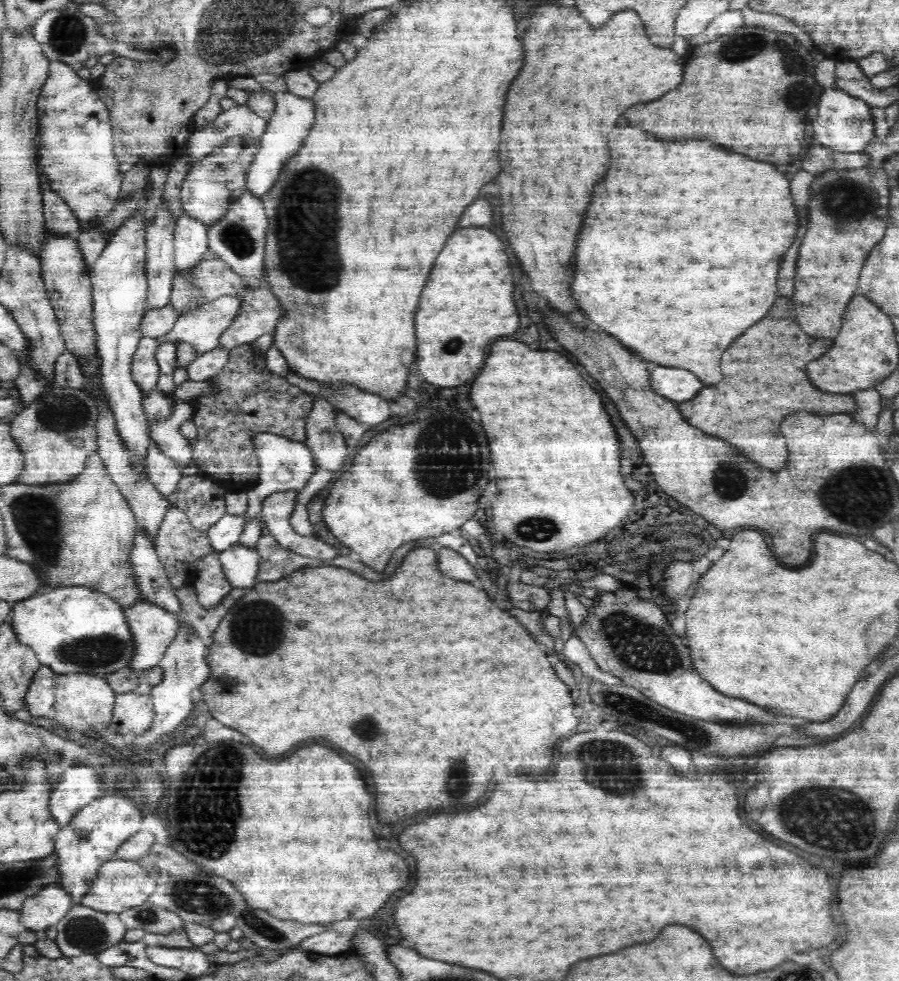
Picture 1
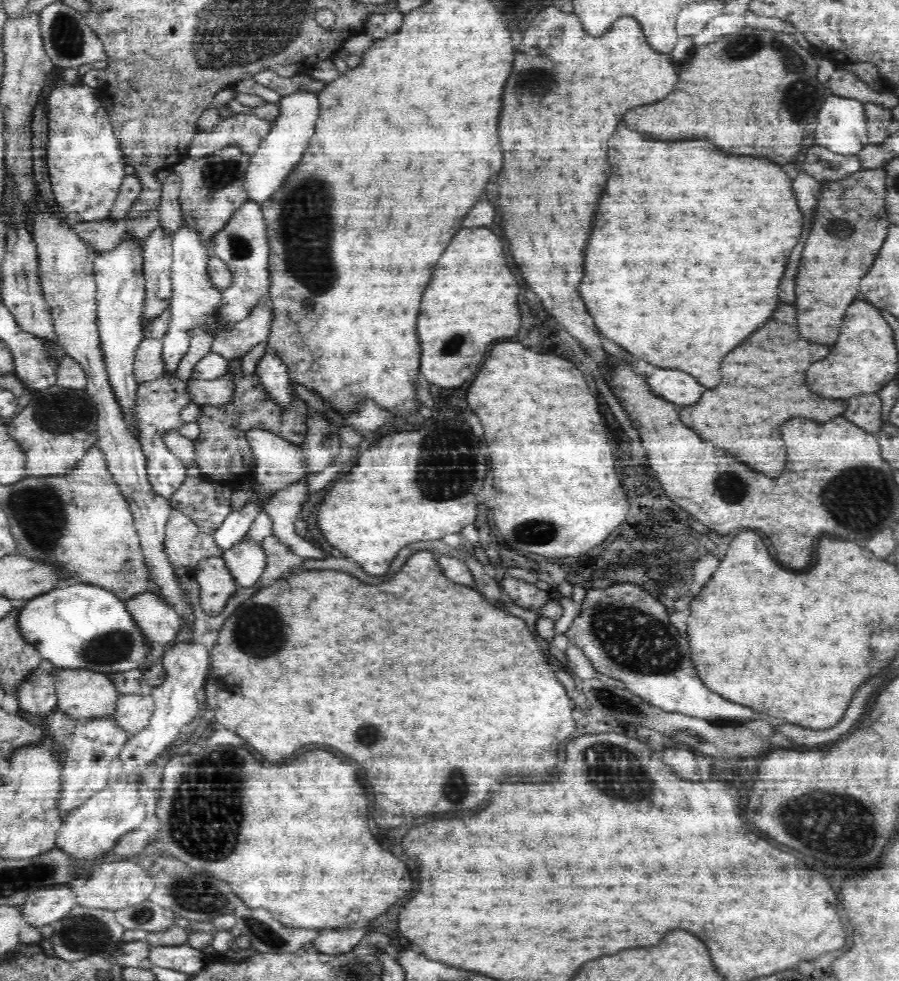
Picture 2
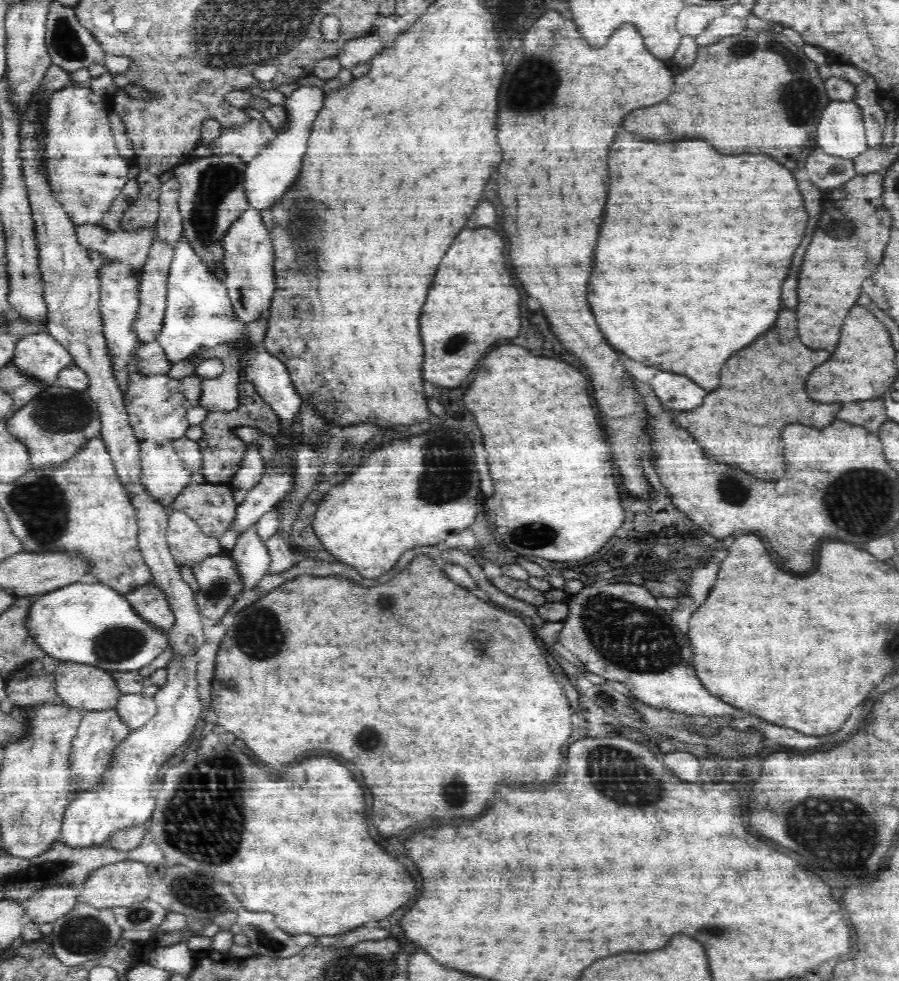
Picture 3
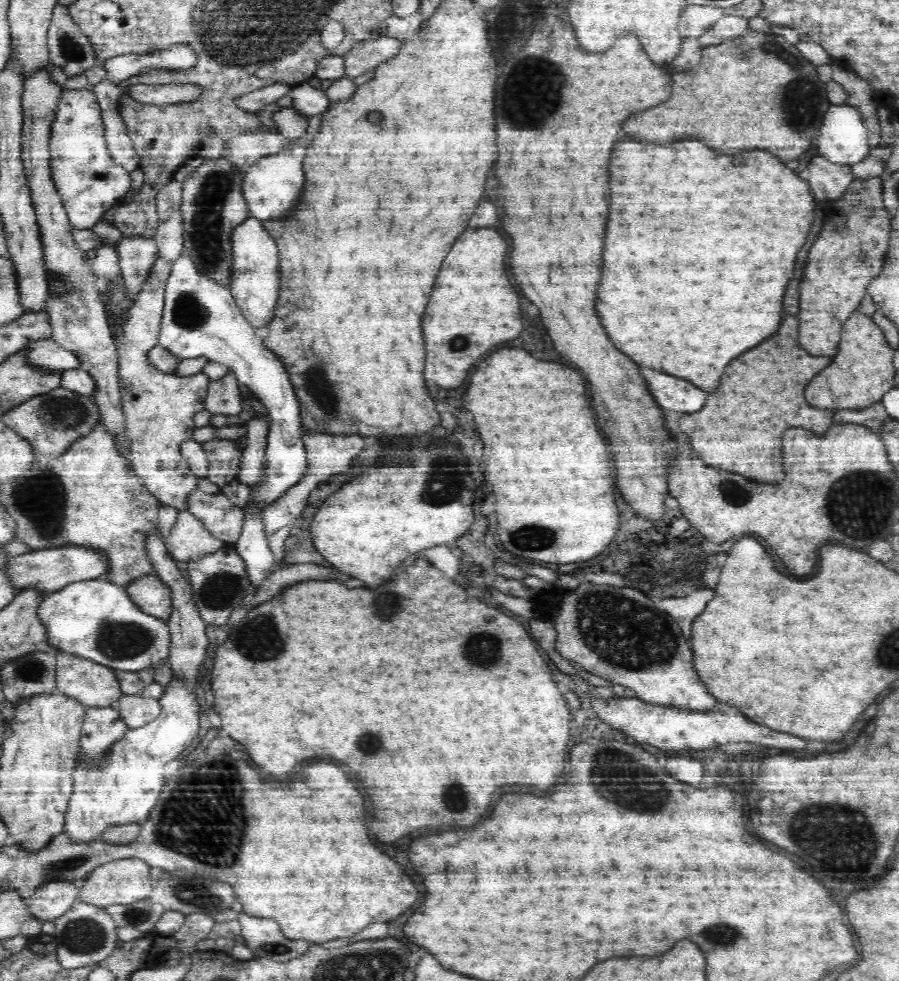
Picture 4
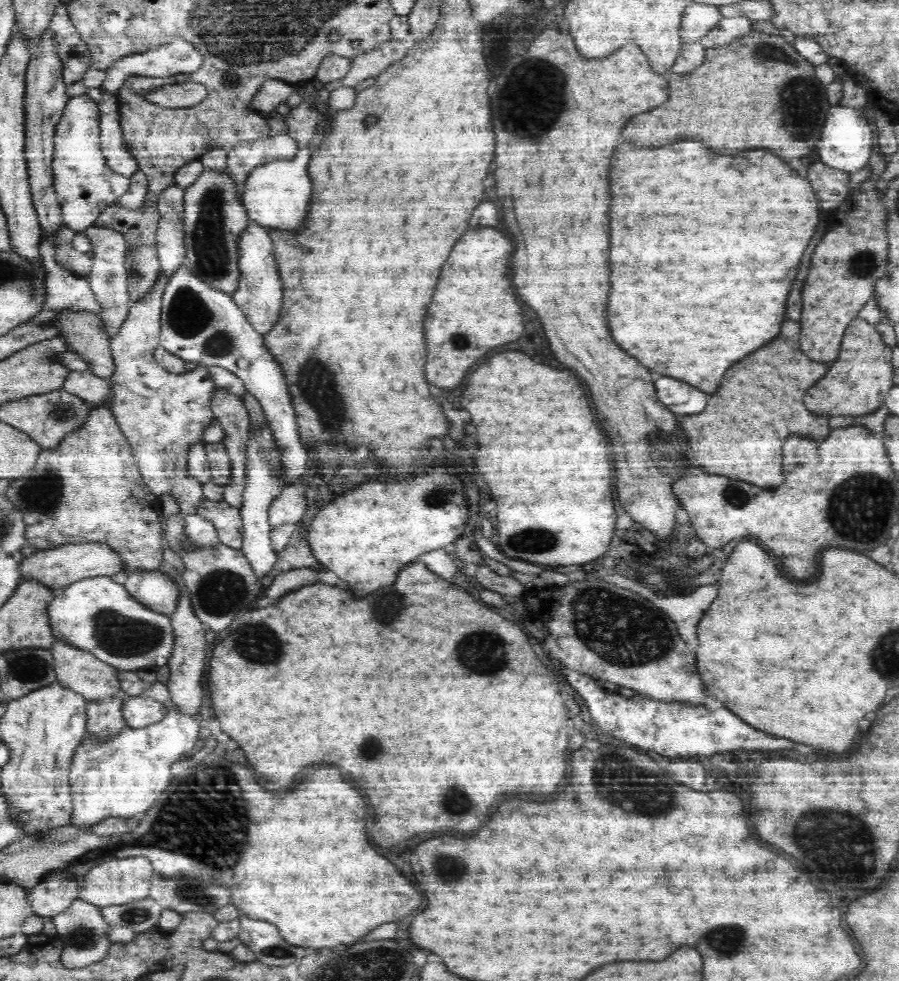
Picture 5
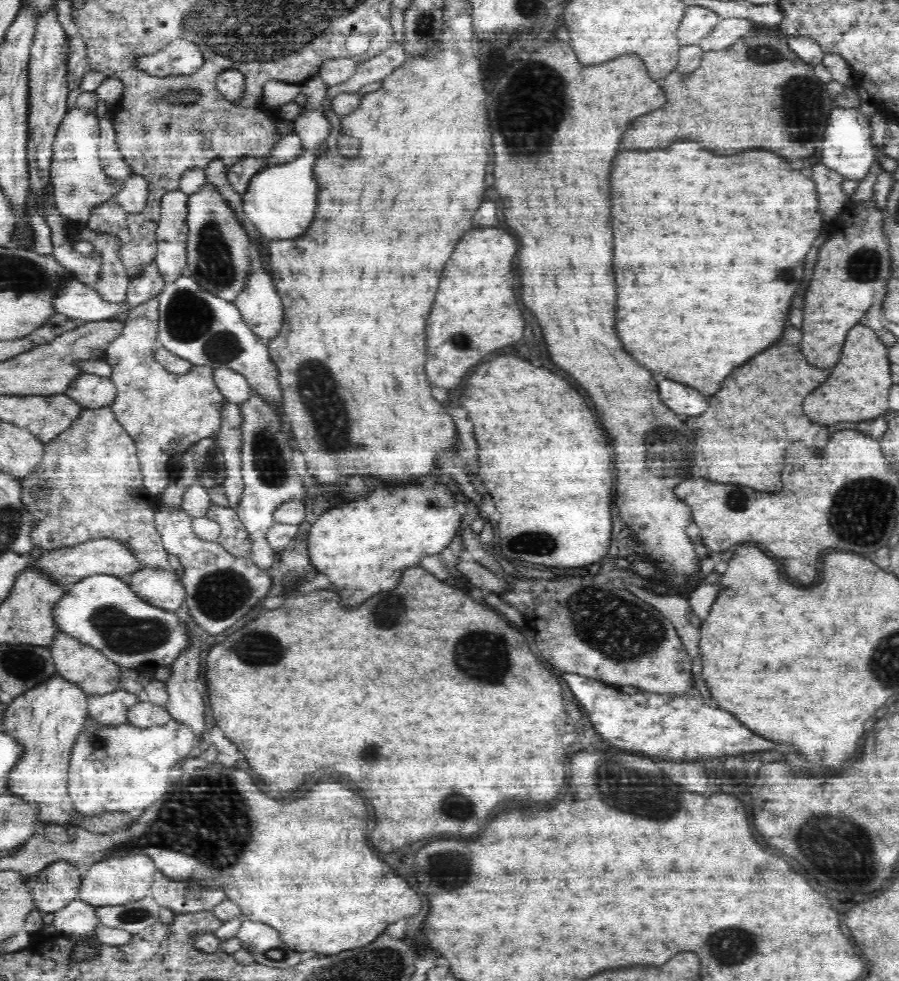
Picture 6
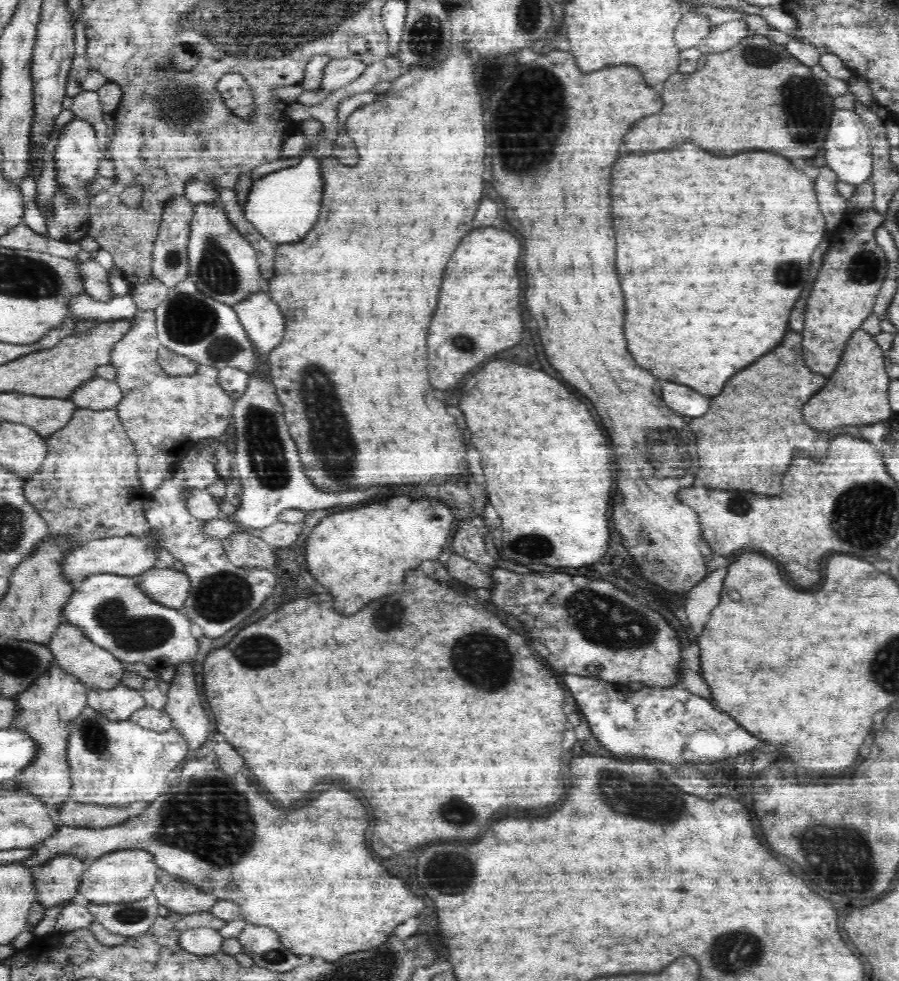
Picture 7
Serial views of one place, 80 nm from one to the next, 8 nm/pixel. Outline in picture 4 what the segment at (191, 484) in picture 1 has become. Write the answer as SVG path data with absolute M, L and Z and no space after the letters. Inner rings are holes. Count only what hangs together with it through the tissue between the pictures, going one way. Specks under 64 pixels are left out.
M196 489L188 496L190 512L208 527L214 536L227 545L234 546L240 536L243 525L244 510L232 505L225 494L208 495Z

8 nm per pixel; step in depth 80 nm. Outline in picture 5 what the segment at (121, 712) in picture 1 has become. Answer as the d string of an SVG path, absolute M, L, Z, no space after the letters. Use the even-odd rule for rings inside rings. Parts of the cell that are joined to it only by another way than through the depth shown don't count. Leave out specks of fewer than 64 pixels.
M129 696L122 706L127 727L148 727L165 718L164 703L144 696Z

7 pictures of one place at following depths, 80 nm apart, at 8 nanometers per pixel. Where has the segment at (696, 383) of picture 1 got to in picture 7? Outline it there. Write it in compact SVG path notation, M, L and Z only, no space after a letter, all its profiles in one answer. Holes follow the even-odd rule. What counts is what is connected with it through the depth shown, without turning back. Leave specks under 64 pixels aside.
M672 382L664 384L662 398L674 412L686 414L686 416L692 416L692 418L704 416L704 412L708 412L708 408L710 408L710 398L694 392L692 388L672 384Z

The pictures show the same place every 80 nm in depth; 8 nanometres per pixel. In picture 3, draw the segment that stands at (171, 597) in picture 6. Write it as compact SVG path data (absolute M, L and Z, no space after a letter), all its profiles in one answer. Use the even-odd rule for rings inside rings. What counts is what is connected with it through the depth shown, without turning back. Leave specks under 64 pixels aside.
M151 582L134 588L125 597L142 619L167 634L167 630L174 624L175 616L164 591Z

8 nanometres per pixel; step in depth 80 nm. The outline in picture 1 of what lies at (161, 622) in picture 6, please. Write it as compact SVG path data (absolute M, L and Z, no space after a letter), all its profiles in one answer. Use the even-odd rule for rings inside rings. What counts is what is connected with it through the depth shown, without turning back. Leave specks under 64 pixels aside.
M56 588L35 592L11 604L8 623L16 641L32 649L40 666L50 668L57 675L87 674L104 677L128 666L132 658L132 635L124 619L124 609L104 594L86 588Z

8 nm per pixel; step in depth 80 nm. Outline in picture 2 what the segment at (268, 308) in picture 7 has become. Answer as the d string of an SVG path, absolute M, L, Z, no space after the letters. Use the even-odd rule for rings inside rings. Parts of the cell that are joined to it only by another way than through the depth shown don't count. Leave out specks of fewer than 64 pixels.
M252 198L242 200L232 212L232 216L229 216L228 222L212 234L210 250L229 266L235 281L228 290L221 292L216 308L212 308L212 314L208 316L208 324L192 324L184 328L184 335L188 335L189 346L174 374L174 378L182 382L191 380L194 364L198 359L204 358L212 346L217 345L219 332L246 318L256 298L269 290L267 220L261 203Z

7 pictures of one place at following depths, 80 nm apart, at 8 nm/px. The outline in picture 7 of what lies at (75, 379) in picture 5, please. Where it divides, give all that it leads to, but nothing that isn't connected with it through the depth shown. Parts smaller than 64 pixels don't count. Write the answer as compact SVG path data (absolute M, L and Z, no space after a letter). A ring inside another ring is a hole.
M98 376L80 384L80 388L76 388L69 396L77 407L92 410L116 409L116 404L120 404L121 397L122 391L116 381Z

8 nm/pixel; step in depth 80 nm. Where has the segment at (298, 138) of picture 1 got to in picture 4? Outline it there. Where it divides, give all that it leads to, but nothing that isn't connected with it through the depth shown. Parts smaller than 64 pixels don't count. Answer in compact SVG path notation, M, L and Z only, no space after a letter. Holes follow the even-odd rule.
M314 81L293 86L289 97L294 101L292 108L306 115L308 120L315 114L324 114L330 105L325 92ZM292 140L282 152L266 154L248 168L243 180L243 197L251 216L261 221L278 220L298 204L304 190L303 162L306 154L307 145L304 141Z

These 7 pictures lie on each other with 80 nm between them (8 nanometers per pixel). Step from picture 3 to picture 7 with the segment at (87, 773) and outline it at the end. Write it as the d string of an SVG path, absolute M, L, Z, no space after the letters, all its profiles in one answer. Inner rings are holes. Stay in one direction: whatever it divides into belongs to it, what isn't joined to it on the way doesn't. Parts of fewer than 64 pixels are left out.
M122 684L111 689L88 690L87 693L87 706L113 722L129 720L136 710L147 705L140 691Z

